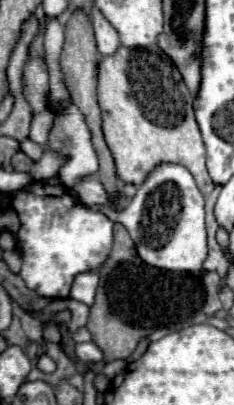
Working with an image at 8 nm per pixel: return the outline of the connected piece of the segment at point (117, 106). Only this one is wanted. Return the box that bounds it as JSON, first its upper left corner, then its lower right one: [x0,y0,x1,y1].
[98,44,214,194]

